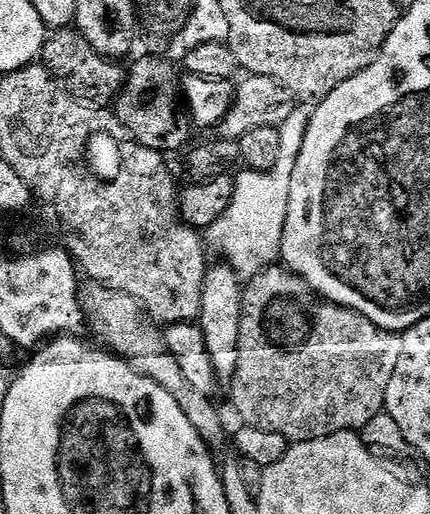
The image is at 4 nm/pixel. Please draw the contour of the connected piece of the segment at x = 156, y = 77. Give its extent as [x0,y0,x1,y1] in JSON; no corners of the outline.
[112,56,187,151]

